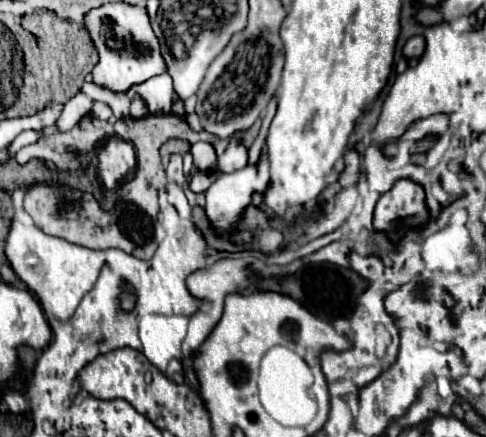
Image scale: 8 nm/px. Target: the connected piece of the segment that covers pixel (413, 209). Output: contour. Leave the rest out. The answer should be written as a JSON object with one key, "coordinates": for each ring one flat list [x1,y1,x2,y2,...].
{"coordinates":[[409,178,397,180,375,204,373,230,387,234,395,246,407,232,419,236,427,224,429,208,425,204,425,190]]}

